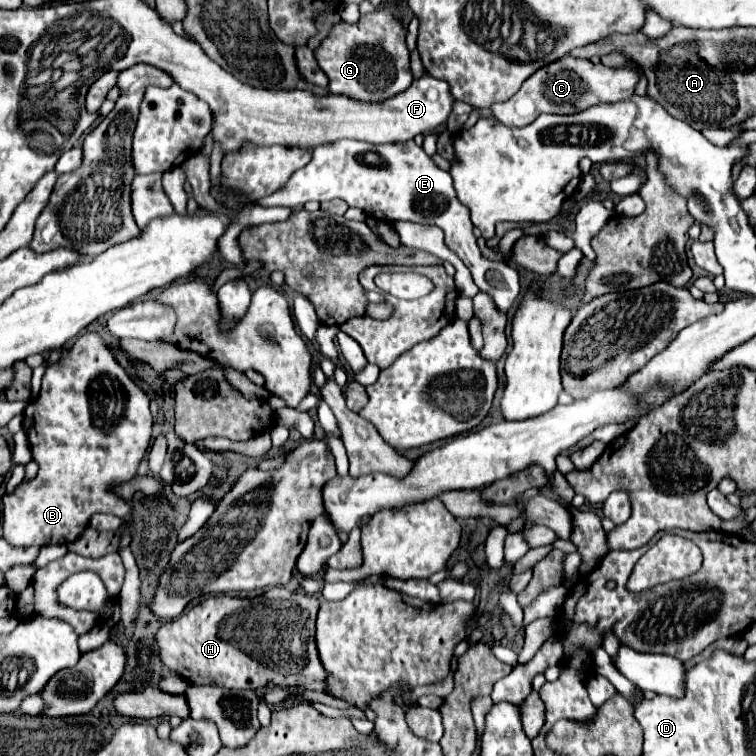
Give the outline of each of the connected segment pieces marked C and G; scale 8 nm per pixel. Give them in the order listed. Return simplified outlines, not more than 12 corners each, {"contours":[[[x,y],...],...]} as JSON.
{"contours":[[[553,61],[491,109],[507,127],[629,99],[641,69]],[[391,9],[333,25],[313,55],[331,93],[381,101],[413,81]]]}

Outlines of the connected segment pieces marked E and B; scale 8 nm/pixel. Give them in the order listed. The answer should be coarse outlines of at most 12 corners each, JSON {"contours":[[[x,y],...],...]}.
{"contours":[[[415,141],[315,147],[257,205],[343,199],[437,225],[501,311],[517,271],[483,257],[451,175]],[[97,333],[47,367],[3,497],[13,545],[127,519],[153,417]]]}

